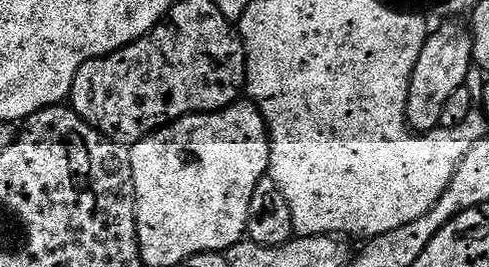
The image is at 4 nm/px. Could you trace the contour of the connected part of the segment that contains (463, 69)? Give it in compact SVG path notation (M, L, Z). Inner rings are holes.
M444 22L440 29L433 31L422 46L422 54L418 54L418 62L412 71L408 87L406 114L408 127L413 132L432 132L440 127L442 109L446 101L454 94L454 90L465 87L469 83L468 71L473 71L472 33L460 22Z

